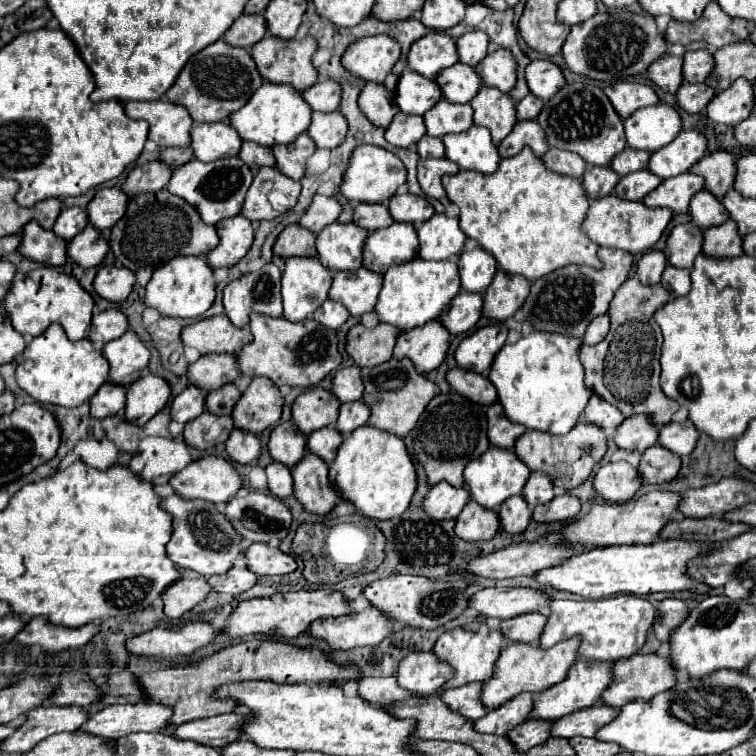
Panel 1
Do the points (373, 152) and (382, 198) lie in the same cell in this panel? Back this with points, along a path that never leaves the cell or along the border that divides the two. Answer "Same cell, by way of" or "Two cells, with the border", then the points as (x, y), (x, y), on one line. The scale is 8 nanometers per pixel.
Same cell, by way of (382, 184)

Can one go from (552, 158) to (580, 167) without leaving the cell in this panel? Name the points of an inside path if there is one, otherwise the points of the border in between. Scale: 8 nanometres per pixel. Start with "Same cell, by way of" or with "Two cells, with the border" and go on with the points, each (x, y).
Same cell, by way of (574, 172)

